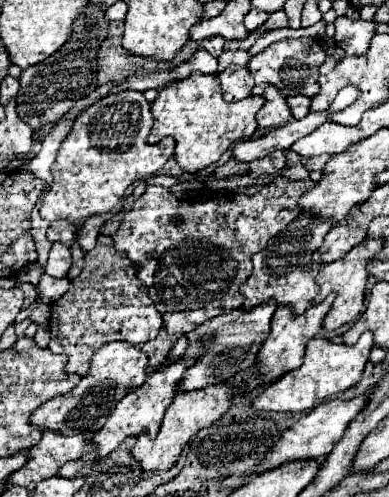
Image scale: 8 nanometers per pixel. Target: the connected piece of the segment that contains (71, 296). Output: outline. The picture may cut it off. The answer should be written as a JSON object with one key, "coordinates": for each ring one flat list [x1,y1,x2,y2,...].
{"coordinates":[[100,234,96,248,84,254,84,268,82,268,80,276,70,282,70,288,68,288,68,292,62,298,58,298,56,302,50,304,52,316,50,316,50,324,48,326,50,326,52,340,50,340,48,348,52,352,58,352,58,354,66,354,68,356,68,364,66,364,66,370,68,372,74,372,78,376,84,376,86,370,90,368,88,364,90,364,92,354,102,344,106,344,106,342,112,342,112,340,128,340,130,344,144,344,144,342,156,338,158,330,164,326,162,314,158,314,154,302,148,296,146,286,142,286,142,282,138,280,136,272,130,270,130,264,132,262,128,262,126,252,118,252,114,248,112,238]]}

